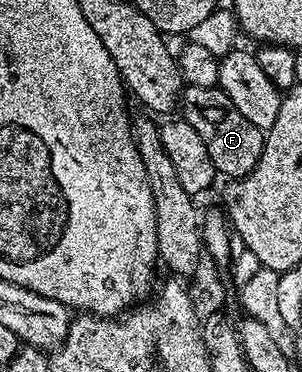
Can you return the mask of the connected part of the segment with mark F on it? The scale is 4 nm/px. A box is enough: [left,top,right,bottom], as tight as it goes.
[182,85,266,179]

